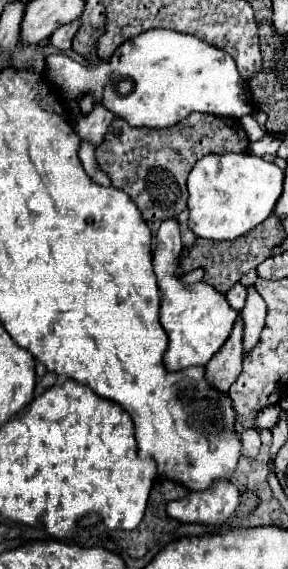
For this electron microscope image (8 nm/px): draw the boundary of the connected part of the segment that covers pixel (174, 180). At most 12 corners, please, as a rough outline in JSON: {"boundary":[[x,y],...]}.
{"boundary":[[114,118],[96,160],[146,222],[186,208],[206,154],[246,152],[236,118]]}

